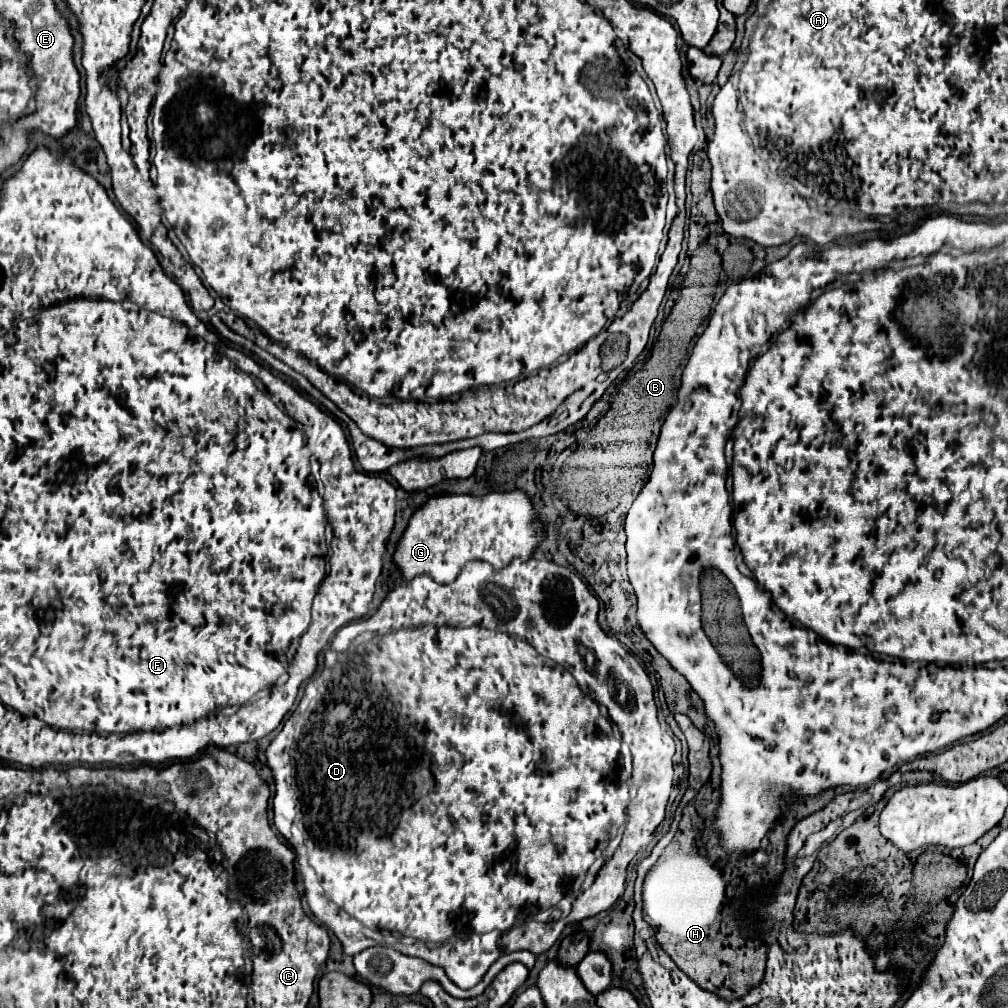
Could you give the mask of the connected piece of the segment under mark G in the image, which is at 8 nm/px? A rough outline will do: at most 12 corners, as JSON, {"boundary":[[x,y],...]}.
{"boundary":[[524,491],[432,497],[394,563],[452,583],[468,561],[528,561],[544,539]]}

